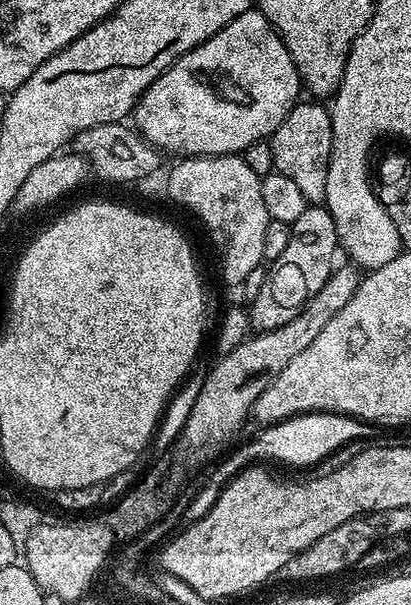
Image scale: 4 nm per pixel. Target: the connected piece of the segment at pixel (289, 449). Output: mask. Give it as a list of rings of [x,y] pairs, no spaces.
[[[310,411],[262,429],[265,430],[242,451],[241,457],[245,463],[265,463],[265,460],[269,460],[282,461],[285,465],[317,465],[321,460],[329,459],[345,444],[364,438],[371,425],[356,417],[346,417],[343,413]]]

